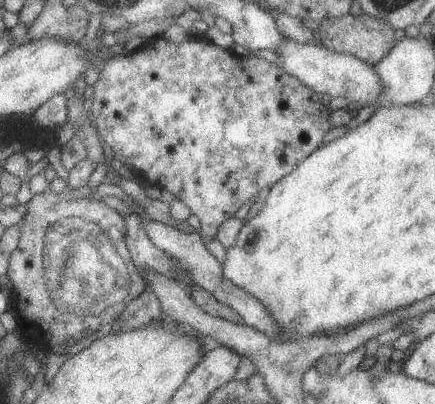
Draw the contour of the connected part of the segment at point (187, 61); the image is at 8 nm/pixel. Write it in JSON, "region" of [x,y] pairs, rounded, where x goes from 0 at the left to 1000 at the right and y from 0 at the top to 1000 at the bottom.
{"region":[[[375,89],[345,94],[322,114],[306,114],[285,131],[269,134],[241,151],[241,161],[225,176],[225,196],[214,208],[209,285],[218,304],[221,329],[237,351],[251,394],[271,416],[310,418],[324,428],[333,448],[343,448],[345,465],[384,468],[398,488],[421,498],[434,522],[460,547],[457,587],[467,601],[494,592],[499,562],[520,542],[538,537],[540,522],[575,498],[579,488],[611,480],[634,448],[669,428],[678,408],[699,389],[720,379],[743,359],[740,344],[763,317],[756,282],[759,262],[738,255],[736,235],[701,215],[678,191],[664,191],[639,161],[616,153],[609,144],[591,144],[582,131],[570,139],[545,136],[526,121],[513,121],[462,92],[428,92],[414,104],[391,104]]]}

